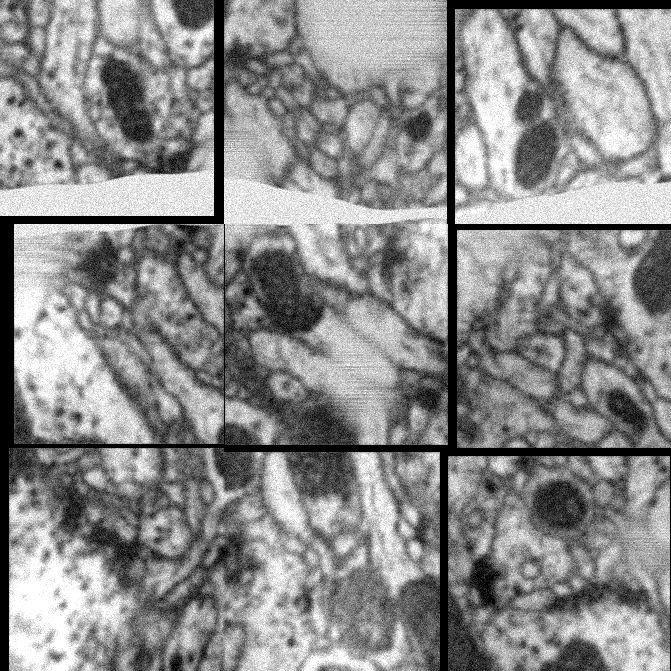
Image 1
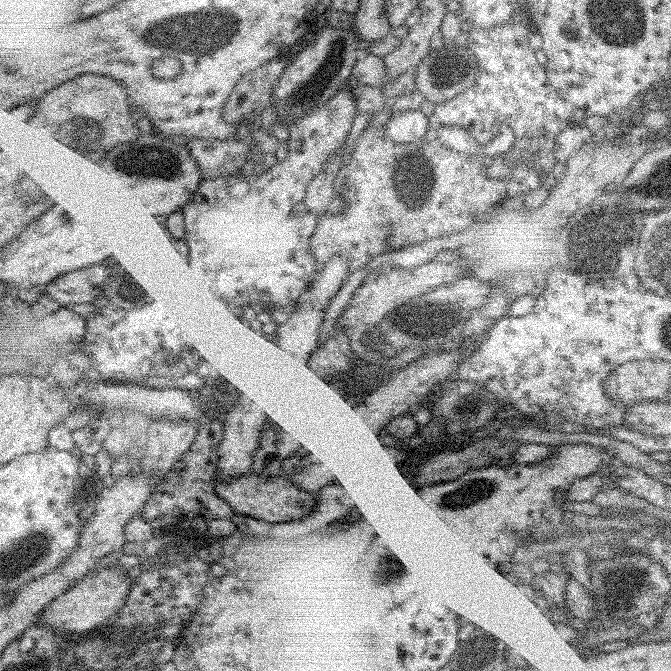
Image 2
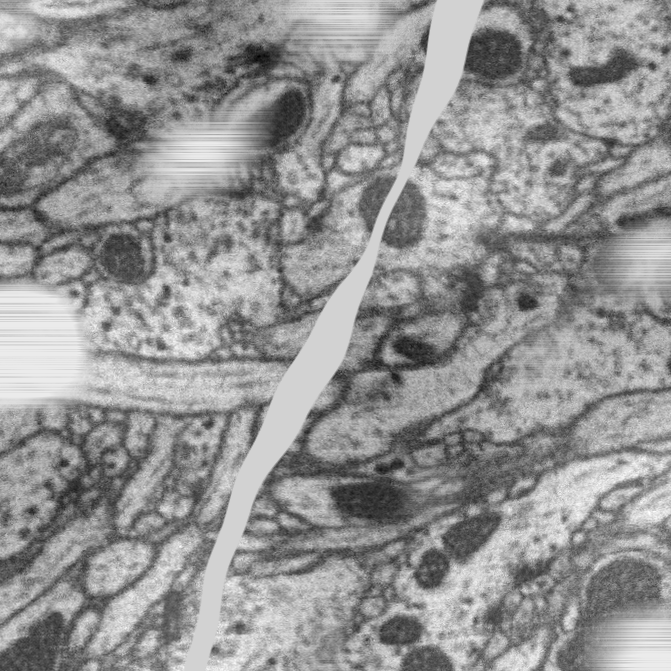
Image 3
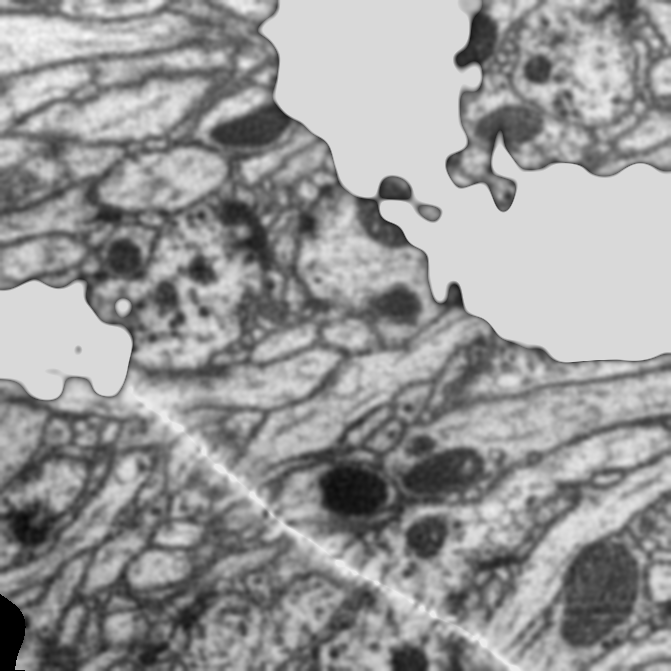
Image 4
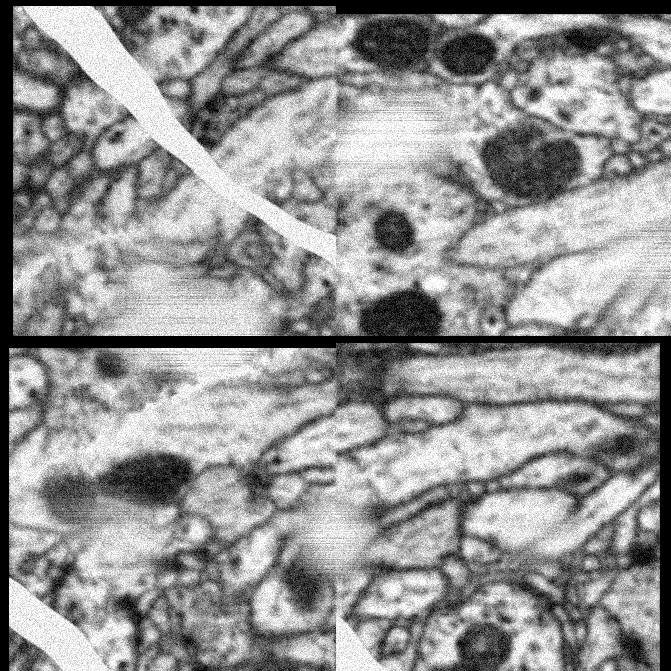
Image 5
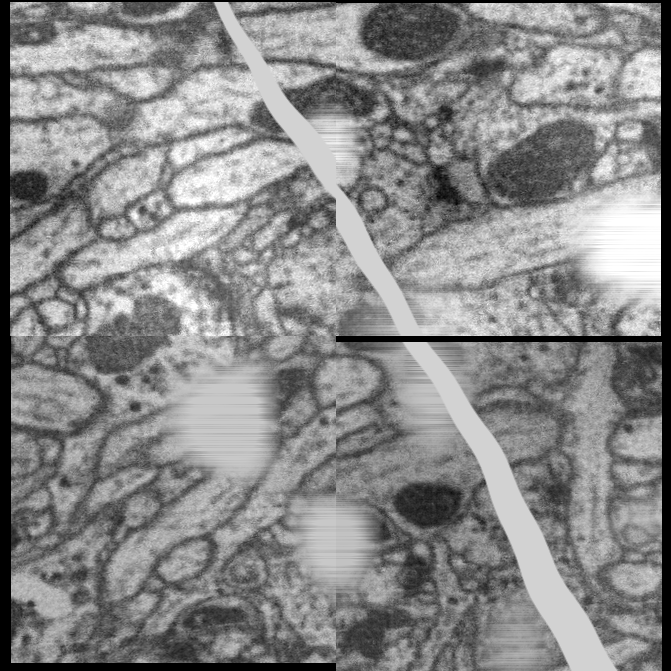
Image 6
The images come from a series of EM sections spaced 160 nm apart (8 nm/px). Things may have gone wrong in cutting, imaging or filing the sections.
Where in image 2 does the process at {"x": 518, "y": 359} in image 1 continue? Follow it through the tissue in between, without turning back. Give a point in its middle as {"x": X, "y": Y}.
{"x": 319, "y": 195}

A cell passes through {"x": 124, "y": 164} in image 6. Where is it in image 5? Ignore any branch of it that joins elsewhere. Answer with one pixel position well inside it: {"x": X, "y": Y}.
{"x": 420, "y": 542}

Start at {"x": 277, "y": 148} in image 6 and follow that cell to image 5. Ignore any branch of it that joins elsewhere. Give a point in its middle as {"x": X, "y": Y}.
{"x": 510, "y": 521}

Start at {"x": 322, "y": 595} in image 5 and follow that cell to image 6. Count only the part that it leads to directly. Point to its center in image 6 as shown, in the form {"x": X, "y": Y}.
{"x": 588, "y": 405}

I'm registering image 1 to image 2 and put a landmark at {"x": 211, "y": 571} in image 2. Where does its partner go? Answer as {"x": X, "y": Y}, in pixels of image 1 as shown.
{"x": 125, "y": 150}

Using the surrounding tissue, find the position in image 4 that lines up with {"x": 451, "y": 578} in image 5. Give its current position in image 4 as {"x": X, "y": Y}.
{"x": 120, "y": 236}

